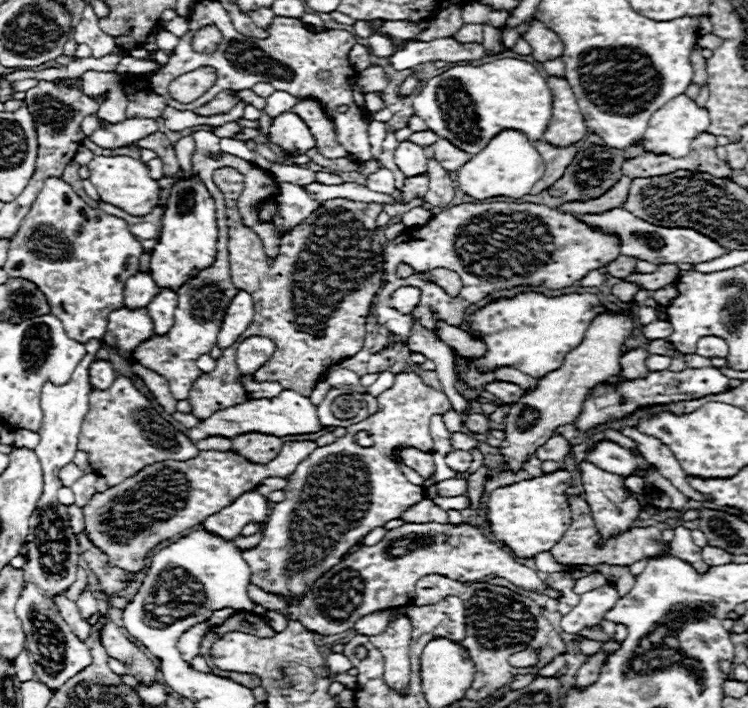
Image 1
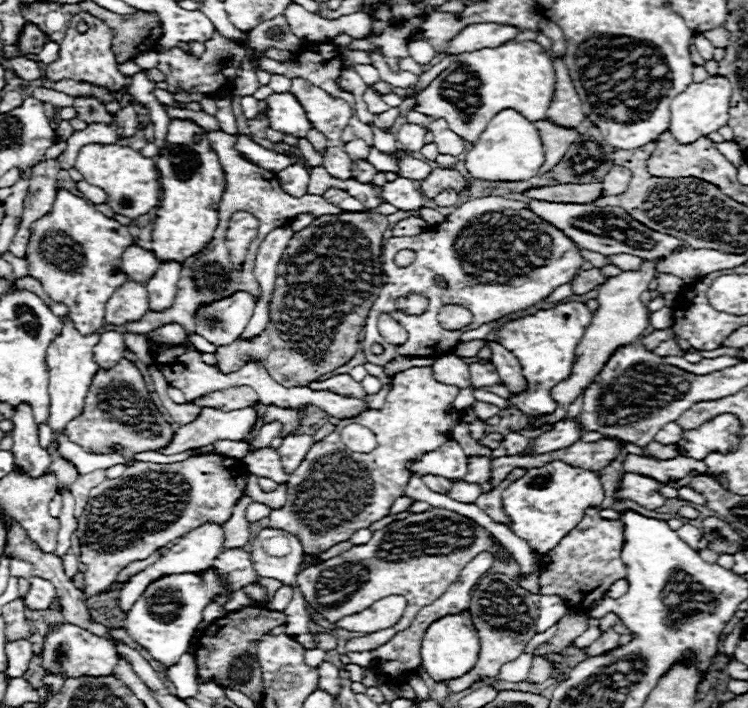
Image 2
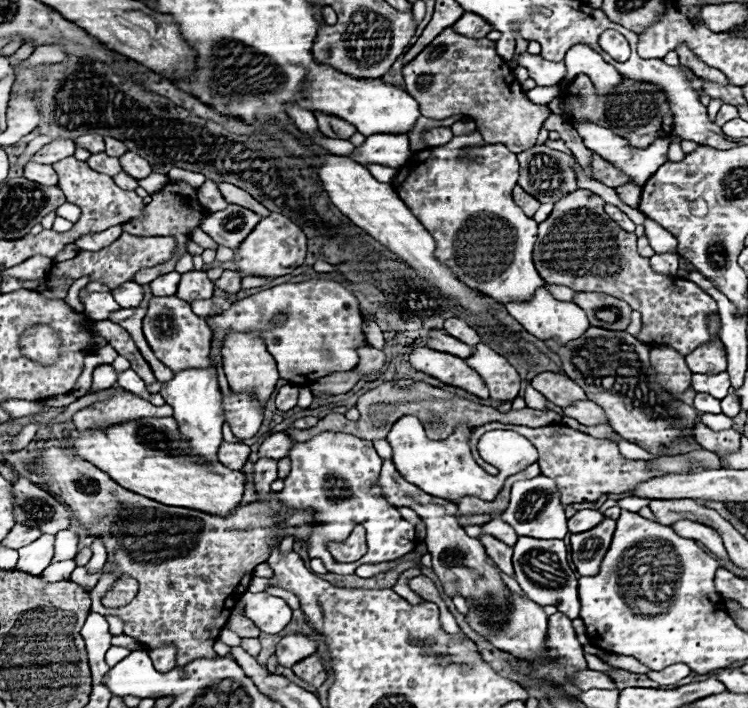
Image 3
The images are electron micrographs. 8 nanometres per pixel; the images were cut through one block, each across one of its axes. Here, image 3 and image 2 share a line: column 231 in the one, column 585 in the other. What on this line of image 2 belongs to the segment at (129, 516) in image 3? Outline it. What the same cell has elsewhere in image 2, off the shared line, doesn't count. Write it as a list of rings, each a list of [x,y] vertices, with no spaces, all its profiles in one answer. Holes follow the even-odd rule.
[[[588,508],[578,528],[564,536],[558,548],[550,550],[540,560],[540,594],[560,596],[570,610],[584,614],[590,606],[610,590],[610,586],[626,576],[626,566],[620,560],[624,544],[624,526],[620,520],[604,520],[596,508]]]

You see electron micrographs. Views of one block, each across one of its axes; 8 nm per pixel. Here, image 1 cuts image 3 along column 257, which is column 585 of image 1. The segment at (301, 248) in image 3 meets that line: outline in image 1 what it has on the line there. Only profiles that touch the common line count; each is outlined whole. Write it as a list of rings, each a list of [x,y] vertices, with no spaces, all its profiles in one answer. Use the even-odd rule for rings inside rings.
[[[516,202],[458,204],[458,206],[452,206],[452,208],[442,210],[440,214],[434,214],[426,226],[412,226],[412,228],[406,228],[398,238],[388,240],[388,242],[382,246],[382,252],[384,252],[384,274],[386,274],[386,284],[384,284],[384,286],[380,288],[380,292],[376,294],[378,302],[374,302],[374,306],[372,306],[372,314],[374,314],[374,318],[376,318],[376,324],[380,324],[380,326],[388,328],[388,332],[396,338],[396,342],[404,342],[404,344],[406,344],[406,342],[408,342],[408,338],[410,338],[410,330],[412,330],[412,320],[414,320],[414,318],[416,318],[424,328],[428,328],[430,332],[436,332],[436,320],[444,320],[444,322],[446,322],[446,324],[450,324],[450,326],[460,326],[460,324],[464,322],[464,312],[466,312],[466,308],[468,308],[468,306],[472,306],[472,304],[476,304],[476,302],[480,302],[480,300],[484,300],[484,298],[486,298],[488,294],[492,294],[492,292],[508,290],[508,288],[516,288],[516,286],[544,286],[544,288],[548,288],[548,290],[562,290],[562,288],[574,286],[574,284],[576,284],[578,280],[582,280],[590,270],[598,270],[598,268],[606,266],[610,260],[618,258],[618,250],[620,250],[620,244],[618,244],[616,236],[608,236],[608,234],[596,232],[596,230],[588,228],[586,224],[582,224],[582,222],[574,220],[574,216],[572,216],[572,214],[568,214],[568,212],[558,212],[556,208],[538,206],[538,204],[532,204],[532,202],[524,202],[524,204],[516,204]],[[398,262],[406,262],[406,264],[410,264],[410,266],[416,270],[416,272],[414,272],[414,276],[410,276],[410,278],[398,278],[398,276],[396,276],[396,266],[398,266]],[[434,268],[448,268],[448,270],[458,272],[458,276],[462,278],[462,290],[460,290],[460,294],[458,294],[456,298],[448,296],[448,294],[446,294],[446,290],[444,290],[444,288],[440,288],[438,284],[434,284],[434,282],[426,282],[426,280],[420,276],[420,274],[430,272],[430,270],[434,270]],[[400,286],[416,286],[416,288],[420,288],[420,290],[422,290],[422,300],[420,300],[418,310],[414,312],[414,318],[410,318],[410,316],[402,316],[402,314],[398,314],[394,308],[390,308],[390,306],[388,306],[388,298],[390,298],[390,296],[392,296],[392,292],[394,292],[396,288],[400,288]]]

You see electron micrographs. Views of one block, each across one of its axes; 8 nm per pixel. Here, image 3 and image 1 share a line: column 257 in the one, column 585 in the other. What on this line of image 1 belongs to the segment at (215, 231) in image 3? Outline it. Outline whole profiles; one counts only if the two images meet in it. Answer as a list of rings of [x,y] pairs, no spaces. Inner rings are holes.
[[[612,208],[602,214],[574,214],[580,222],[588,224],[590,228],[598,228],[606,234],[614,234],[620,240],[620,254],[622,256],[632,256],[640,258],[652,264],[678,264],[678,262],[688,262],[688,264],[698,264],[706,262],[712,258],[718,258],[726,254],[728,250],[720,248],[720,244],[714,244],[714,240],[690,230],[690,228],[662,228],[654,226],[646,220],[636,218],[624,208]]]

